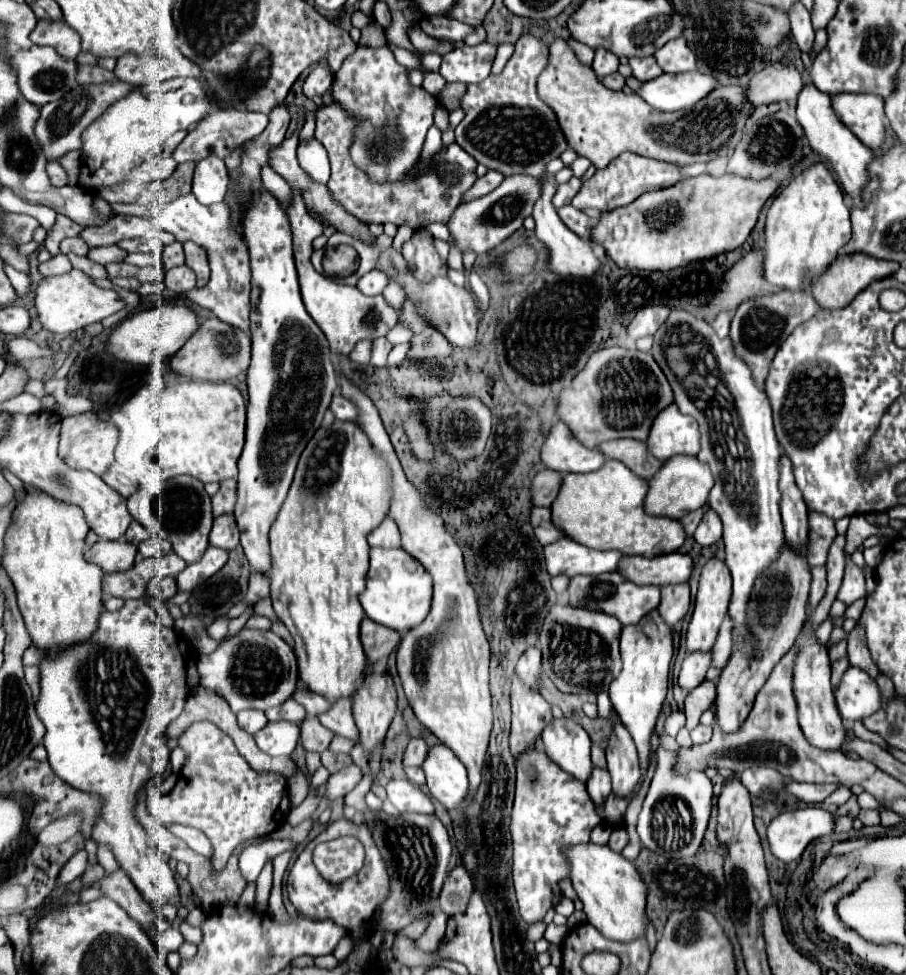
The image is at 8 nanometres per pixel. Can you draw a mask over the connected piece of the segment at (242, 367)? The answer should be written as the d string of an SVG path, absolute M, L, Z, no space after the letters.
M216 317L202 321L196 333L170 359L170 367L174 373L186 379L200 379L200 381L228 381L246 371L248 365L250 365L250 335Z

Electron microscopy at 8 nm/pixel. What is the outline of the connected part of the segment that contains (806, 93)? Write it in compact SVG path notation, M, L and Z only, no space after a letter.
M812 83L800 91L796 115L798 115L798 123L802 125L808 141L810 141L810 147L824 159L824 163L828 163L828 167L832 169L832 173L836 175L836 179L840 181L844 191L850 195L852 205L862 207L860 193L862 193L862 187L870 179L868 163L874 159L872 151L868 151L868 147L864 143L860 143L860 139L856 139L856 135L852 135L852 131L848 131L840 123L840 119L836 119L836 113L830 107L830 97L822 91L818 91Z

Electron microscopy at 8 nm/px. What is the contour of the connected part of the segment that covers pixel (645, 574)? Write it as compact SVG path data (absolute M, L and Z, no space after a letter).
M668 553L658 557L624 557L620 559L618 571L622 575L628 575L632 583L652 583L656 587L664 585L676 585L686 583L692 575L692 559L684 553Z

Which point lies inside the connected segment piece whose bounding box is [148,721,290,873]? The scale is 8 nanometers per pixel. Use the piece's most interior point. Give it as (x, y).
(216, 792)

